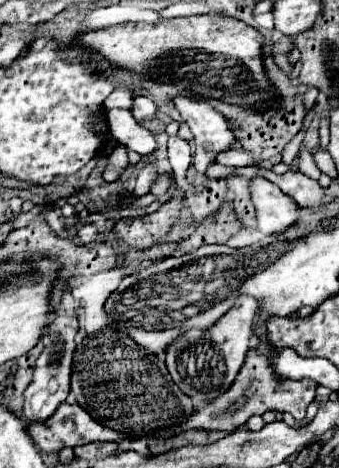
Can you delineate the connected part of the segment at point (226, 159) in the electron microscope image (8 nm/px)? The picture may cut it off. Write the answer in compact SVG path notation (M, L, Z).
M244 149L222 152L216 157L216 162L234 168L246 166L256 168L256 166L258 166L258 164L254 162L254 158L252 158L252 152L248 152L248 150Z

